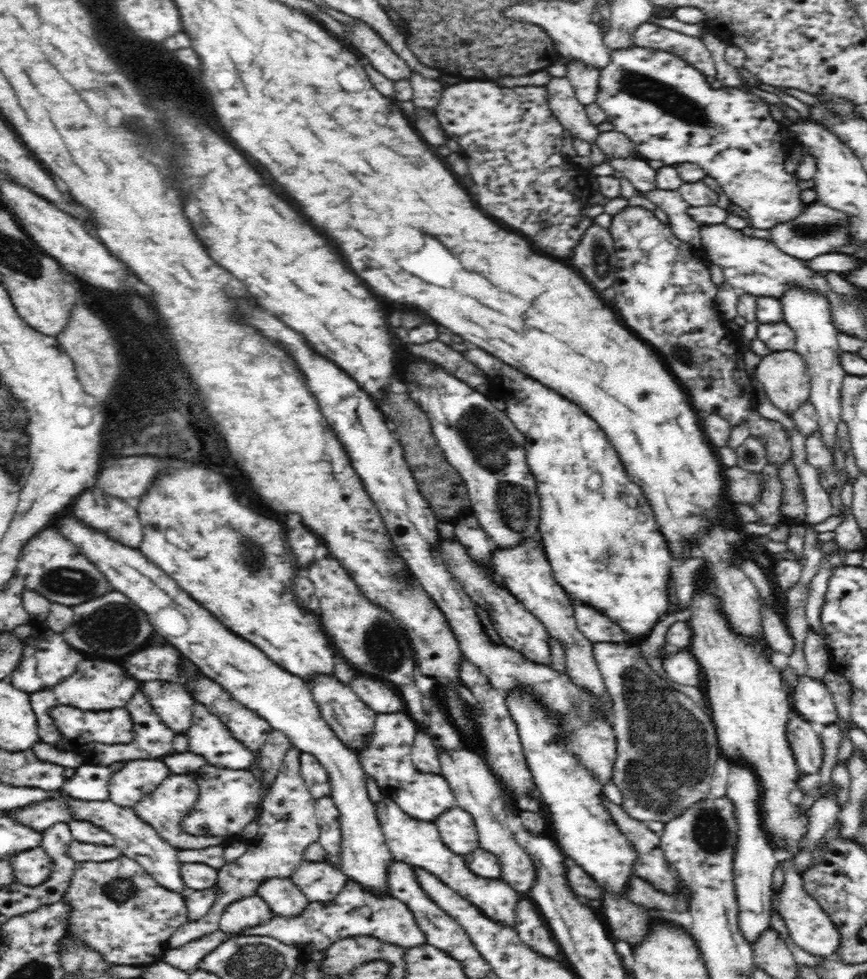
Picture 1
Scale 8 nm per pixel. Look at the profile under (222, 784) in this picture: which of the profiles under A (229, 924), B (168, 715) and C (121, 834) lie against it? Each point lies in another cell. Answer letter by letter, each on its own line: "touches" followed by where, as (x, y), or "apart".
A: apart
B: apart
C: apart

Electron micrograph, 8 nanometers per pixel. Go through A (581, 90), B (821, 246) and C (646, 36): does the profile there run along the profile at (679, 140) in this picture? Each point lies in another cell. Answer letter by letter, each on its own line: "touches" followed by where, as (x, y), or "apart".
A: touches (598, 86)
B: touches (789, 220)
C: touches (675, 54)

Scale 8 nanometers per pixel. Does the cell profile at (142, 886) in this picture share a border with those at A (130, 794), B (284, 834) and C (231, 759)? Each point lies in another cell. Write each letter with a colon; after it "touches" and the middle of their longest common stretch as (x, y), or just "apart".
A: apart
B: touches (173, 932)
C: apart

